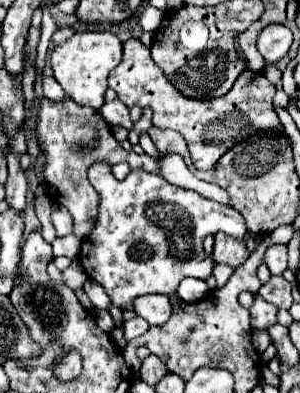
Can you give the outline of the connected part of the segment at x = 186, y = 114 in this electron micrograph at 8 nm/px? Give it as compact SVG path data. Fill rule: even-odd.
M136 38L124 42L122 64L112 70L108 84L112 90L118 92L118 98L126 106L150 106L154 112L156 128L170 128L180 132L186 138L192 162L199 170L212 169L218 156L226 154L226 150L230 150L236 142L252 136L256 130L282 130L280 120L272 108L276 88L272 82L266 80L262 72L244 70L232 90L222 98L214 98L210 102L188 98L152 62L148 46L144 46Z

